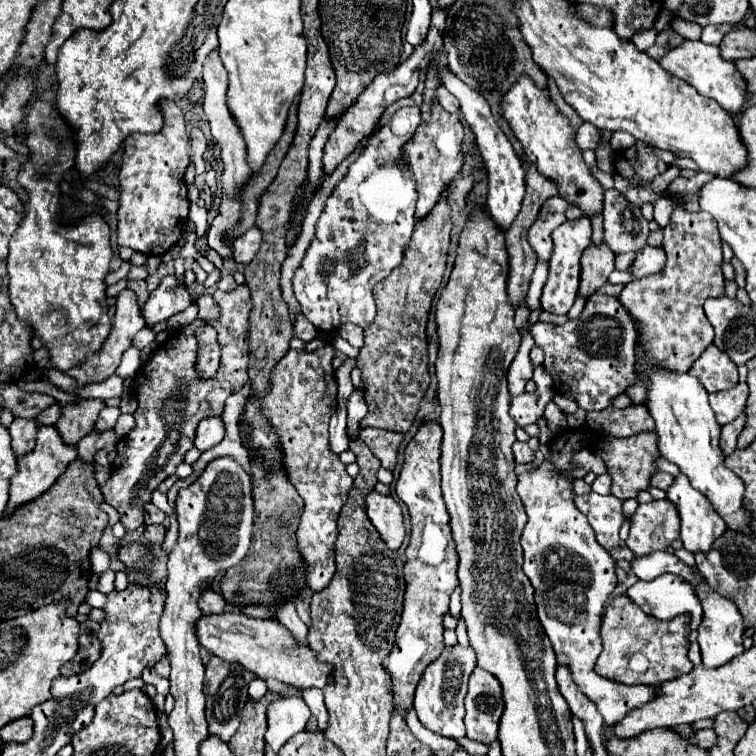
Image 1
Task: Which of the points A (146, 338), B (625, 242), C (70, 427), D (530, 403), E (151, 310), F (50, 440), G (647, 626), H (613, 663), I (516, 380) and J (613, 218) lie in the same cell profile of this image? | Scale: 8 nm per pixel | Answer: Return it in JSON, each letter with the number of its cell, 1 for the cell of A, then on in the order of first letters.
{"A":1,"B":2,"C":3,"D":4,"E":5,"F":6,"G":7,"H":7,"I":8,"J":2}

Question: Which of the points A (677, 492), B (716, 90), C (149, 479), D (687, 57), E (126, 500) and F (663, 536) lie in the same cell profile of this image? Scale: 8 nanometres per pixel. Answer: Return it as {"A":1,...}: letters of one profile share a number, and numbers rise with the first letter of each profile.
{"A":1,"B":2,"C":3,"D":2,"E":3,"F":4}

